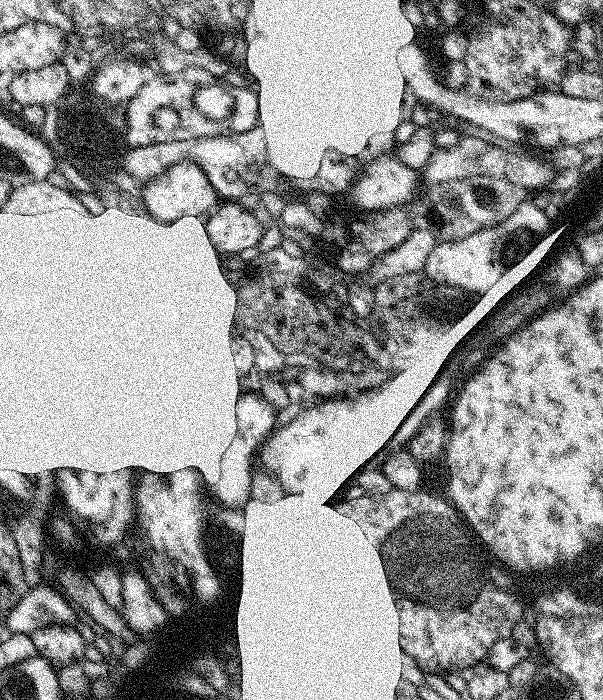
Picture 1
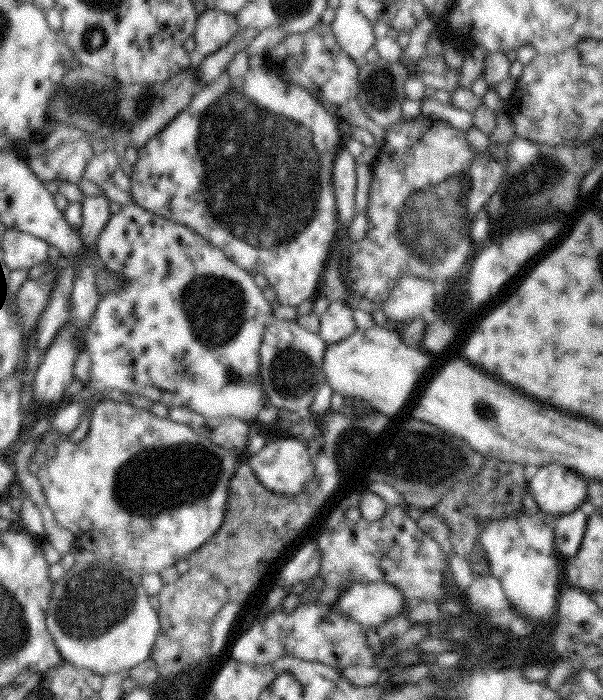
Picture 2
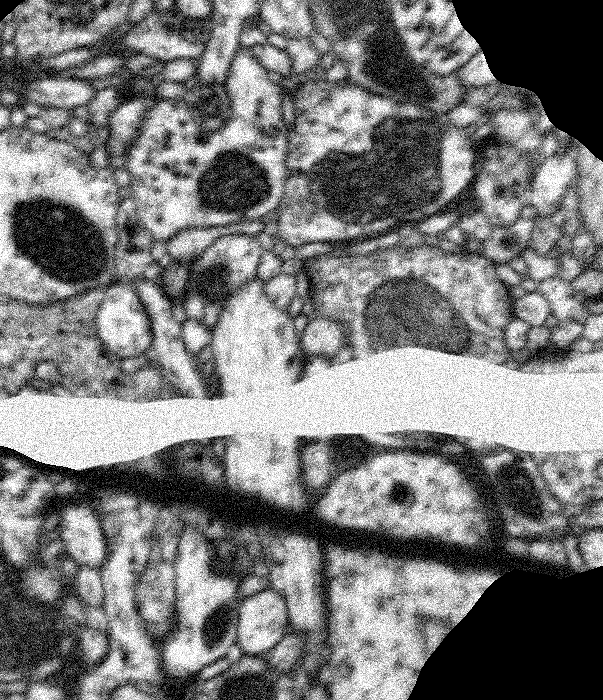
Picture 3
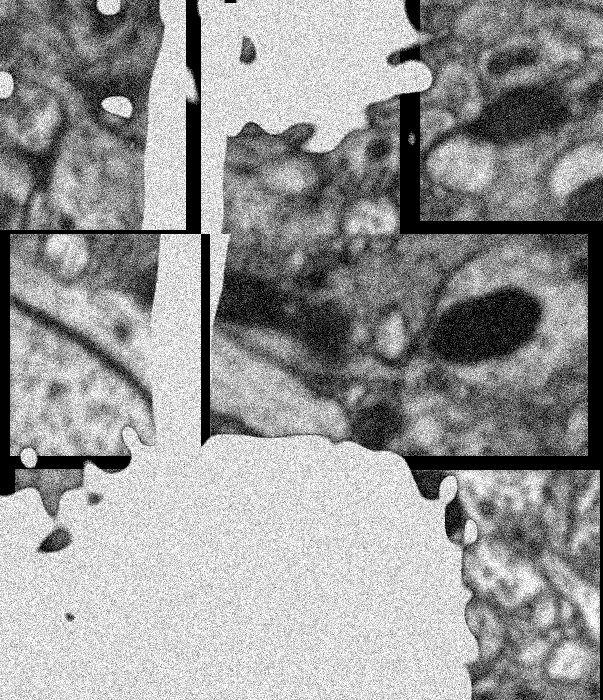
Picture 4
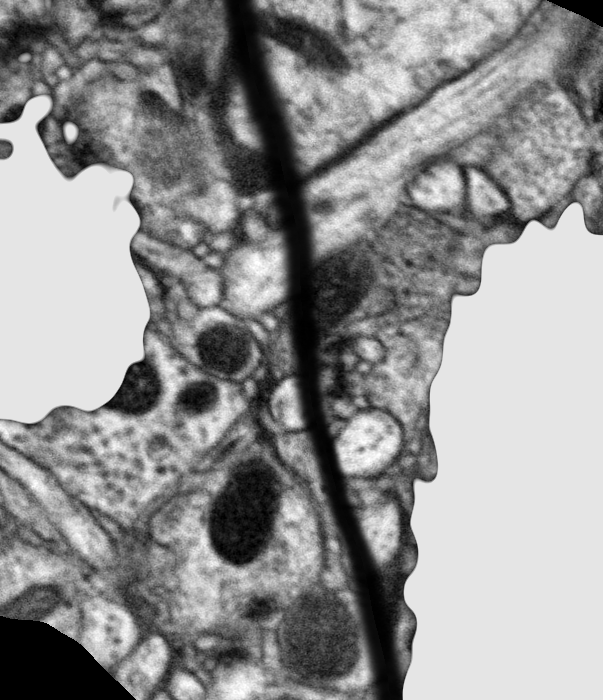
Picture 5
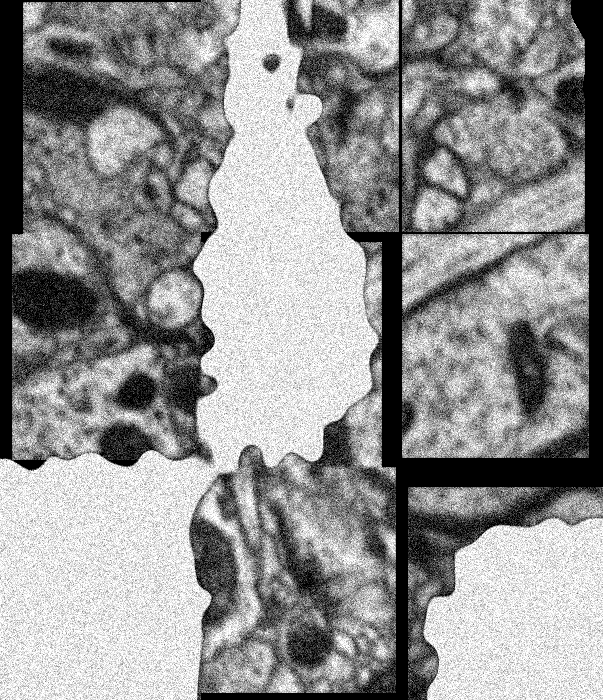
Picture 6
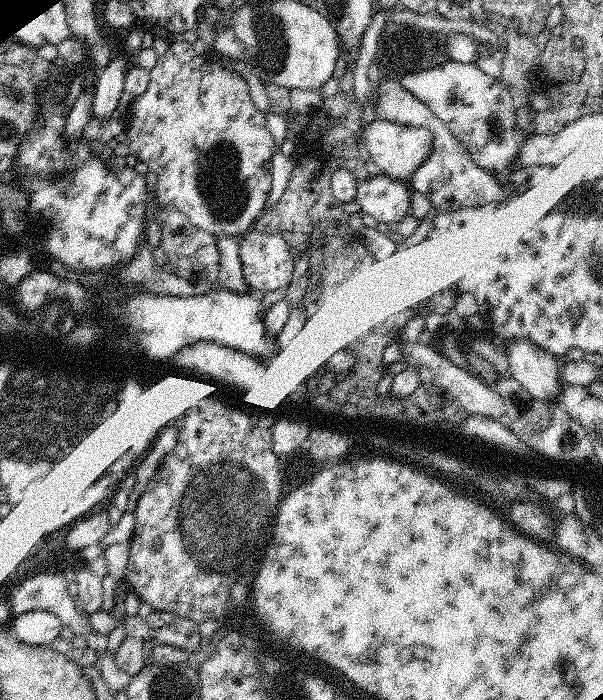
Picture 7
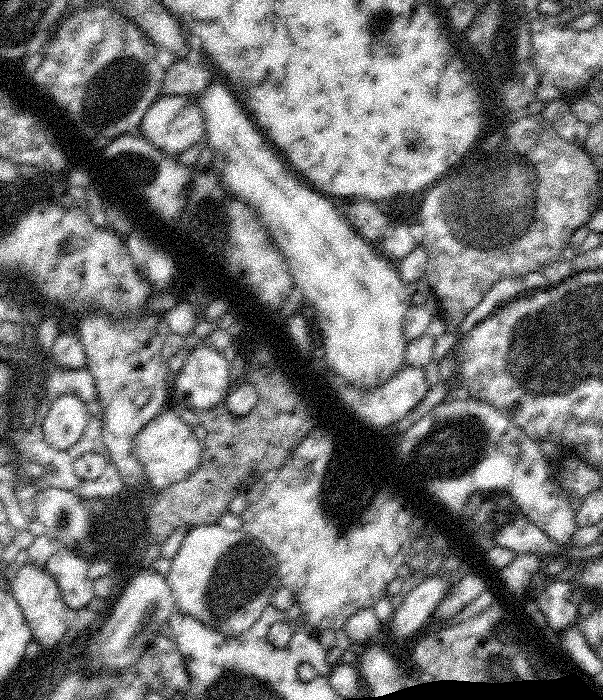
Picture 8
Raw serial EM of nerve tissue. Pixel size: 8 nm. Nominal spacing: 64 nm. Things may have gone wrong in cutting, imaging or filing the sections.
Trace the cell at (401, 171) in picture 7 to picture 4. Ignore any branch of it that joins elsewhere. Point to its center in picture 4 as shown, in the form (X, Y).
(465, 164)

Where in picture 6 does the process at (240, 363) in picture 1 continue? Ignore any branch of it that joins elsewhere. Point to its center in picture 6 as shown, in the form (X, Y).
(176, 299)

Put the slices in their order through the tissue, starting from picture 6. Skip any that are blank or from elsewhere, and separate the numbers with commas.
6, 5, 2, 4, 3, 8, 1, 7

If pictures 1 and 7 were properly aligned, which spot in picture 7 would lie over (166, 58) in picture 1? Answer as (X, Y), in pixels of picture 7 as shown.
(509, 65)

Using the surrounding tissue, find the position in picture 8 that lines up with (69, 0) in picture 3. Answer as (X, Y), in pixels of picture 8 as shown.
(502, 652)

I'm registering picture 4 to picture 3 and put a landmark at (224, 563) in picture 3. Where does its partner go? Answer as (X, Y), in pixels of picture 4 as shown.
(120, 254)

